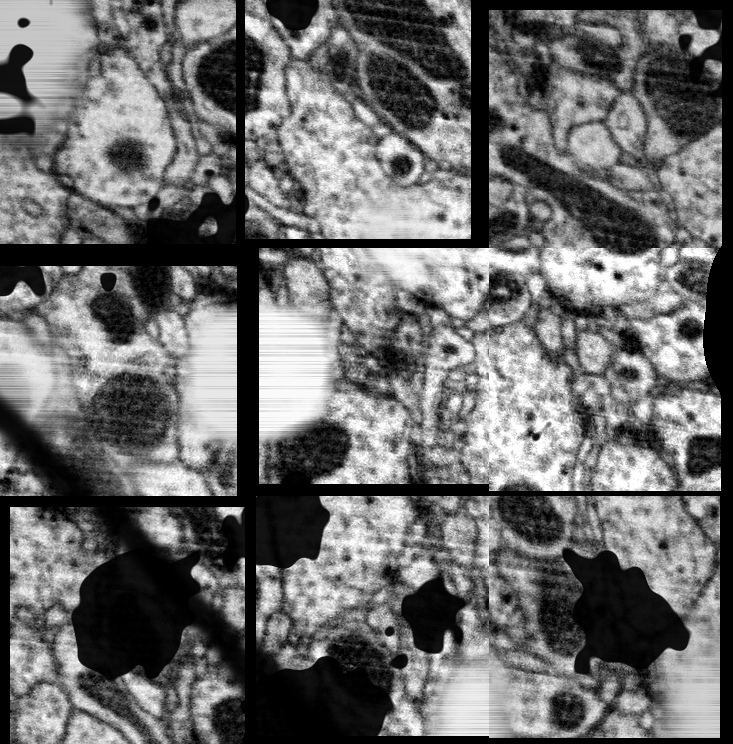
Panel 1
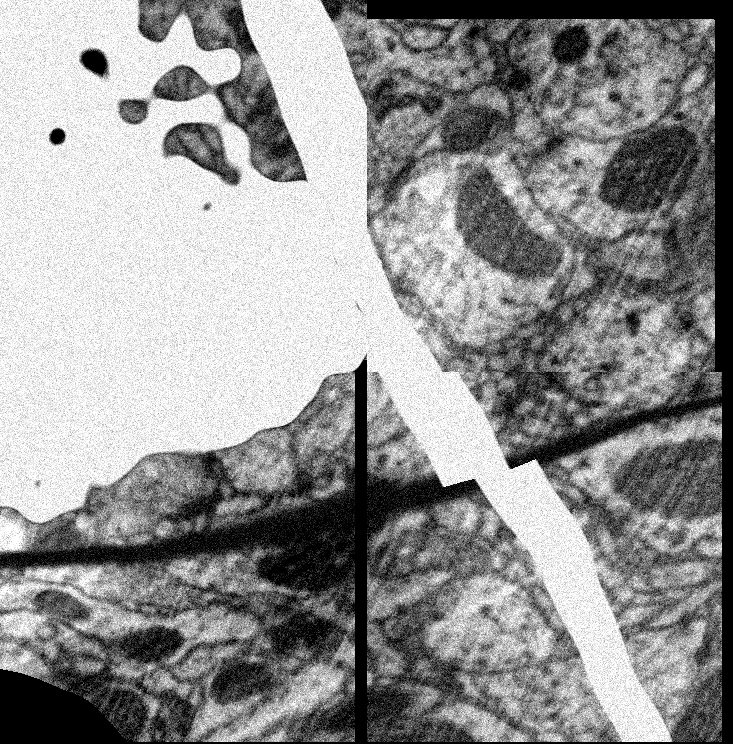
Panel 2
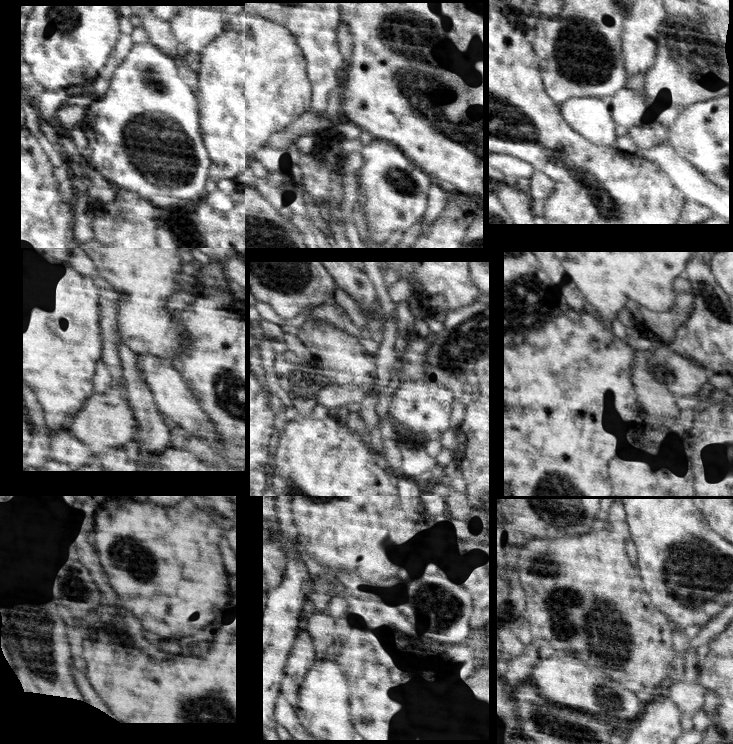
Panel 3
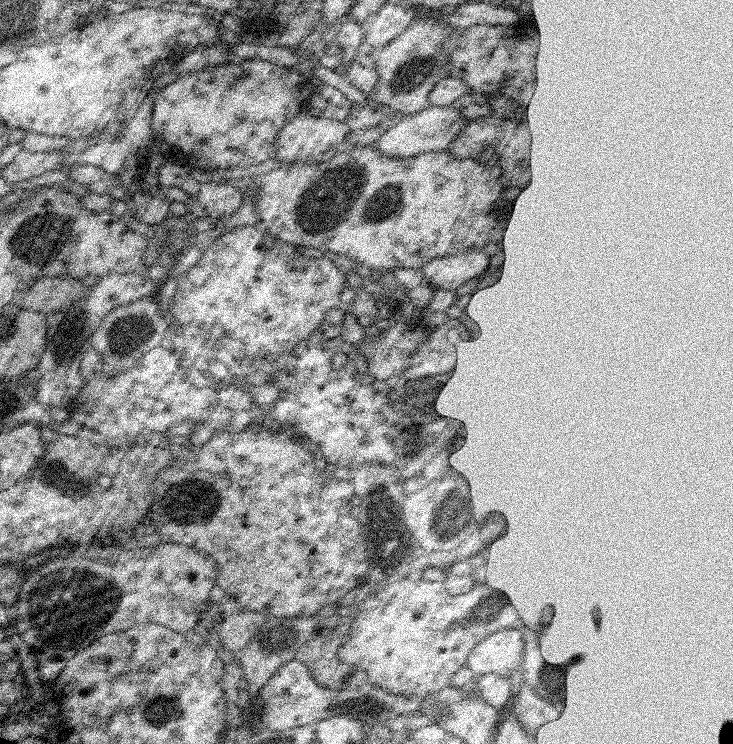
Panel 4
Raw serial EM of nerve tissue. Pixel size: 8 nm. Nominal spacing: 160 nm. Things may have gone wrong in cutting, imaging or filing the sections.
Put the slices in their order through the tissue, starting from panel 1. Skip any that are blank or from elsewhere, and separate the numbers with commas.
1, 3, 4, 2

